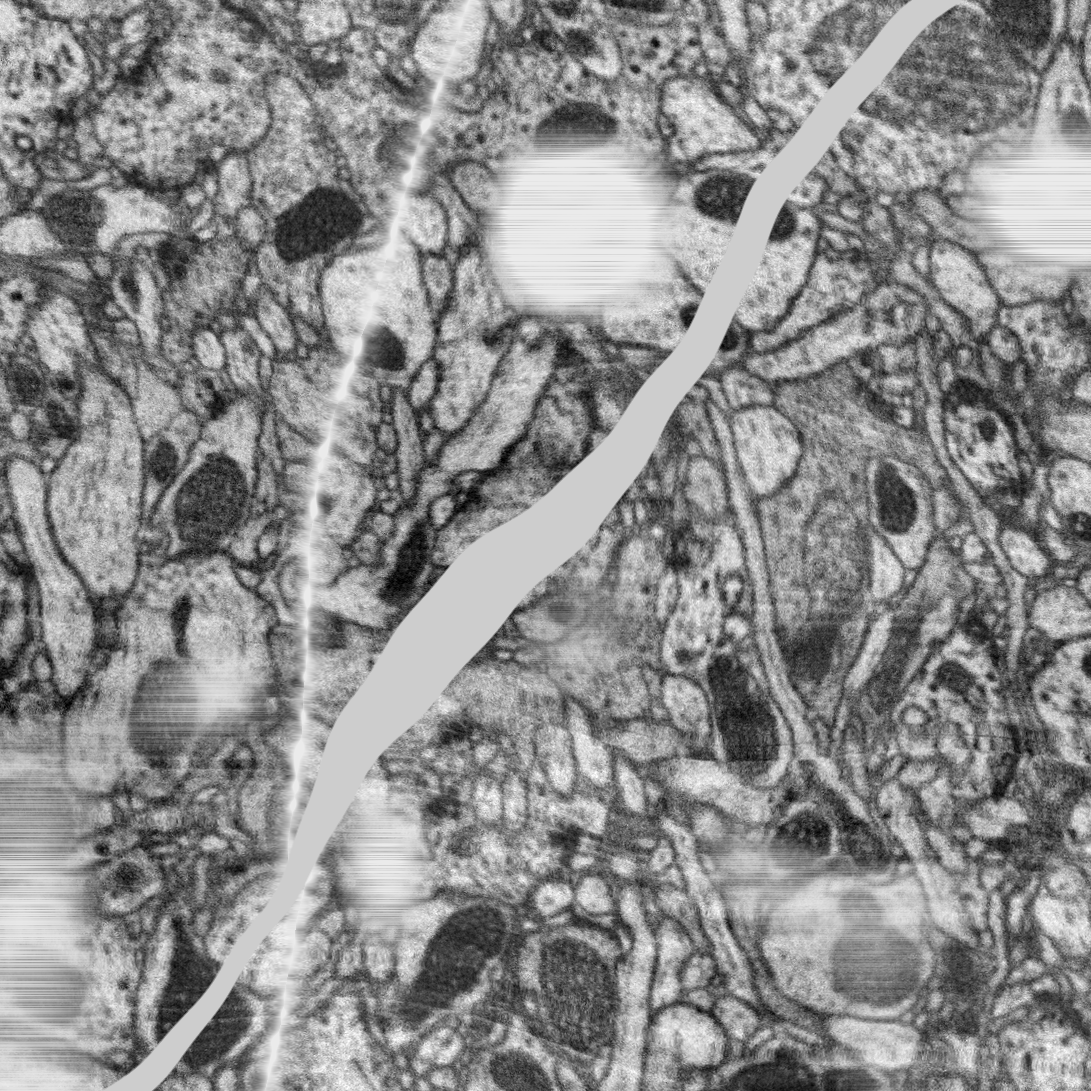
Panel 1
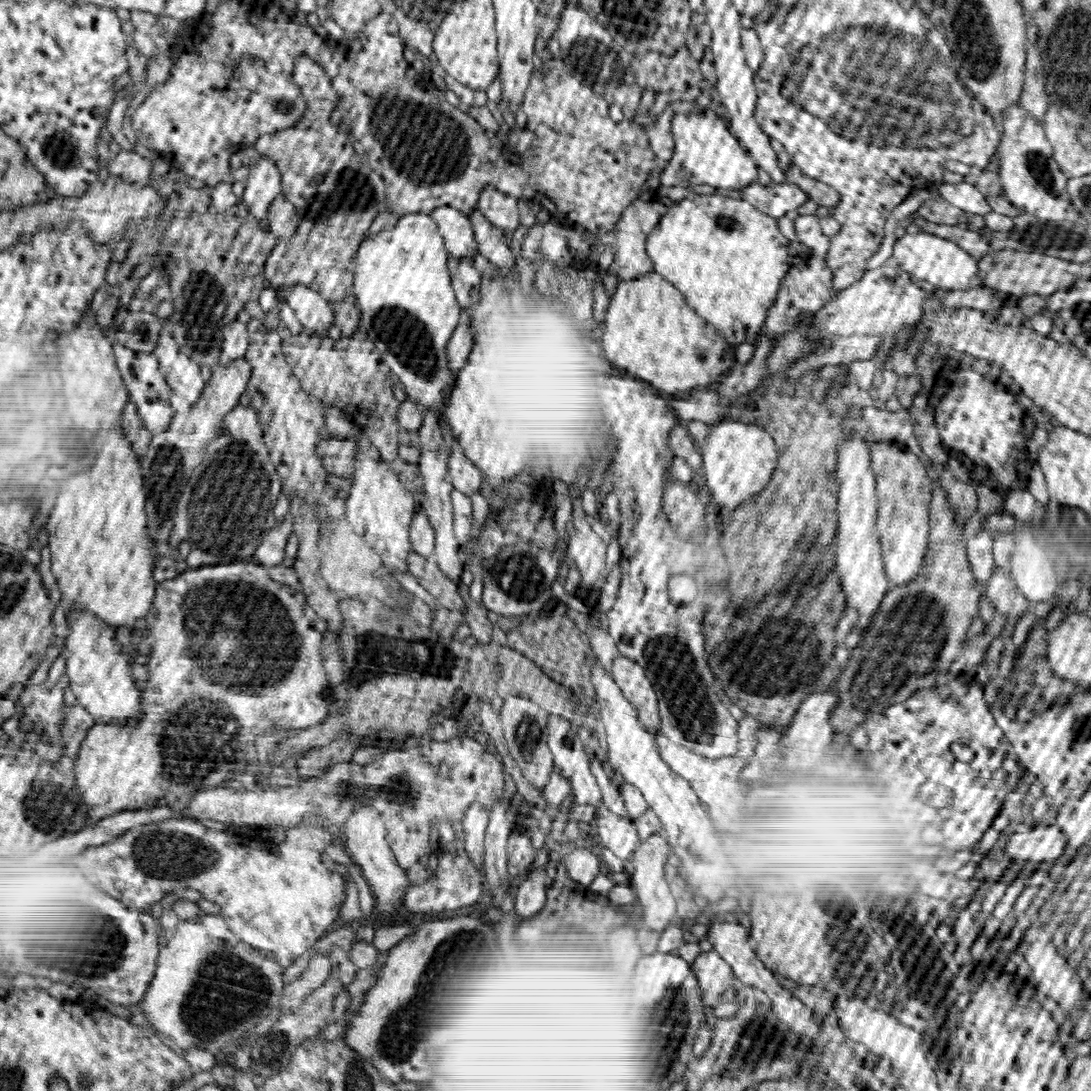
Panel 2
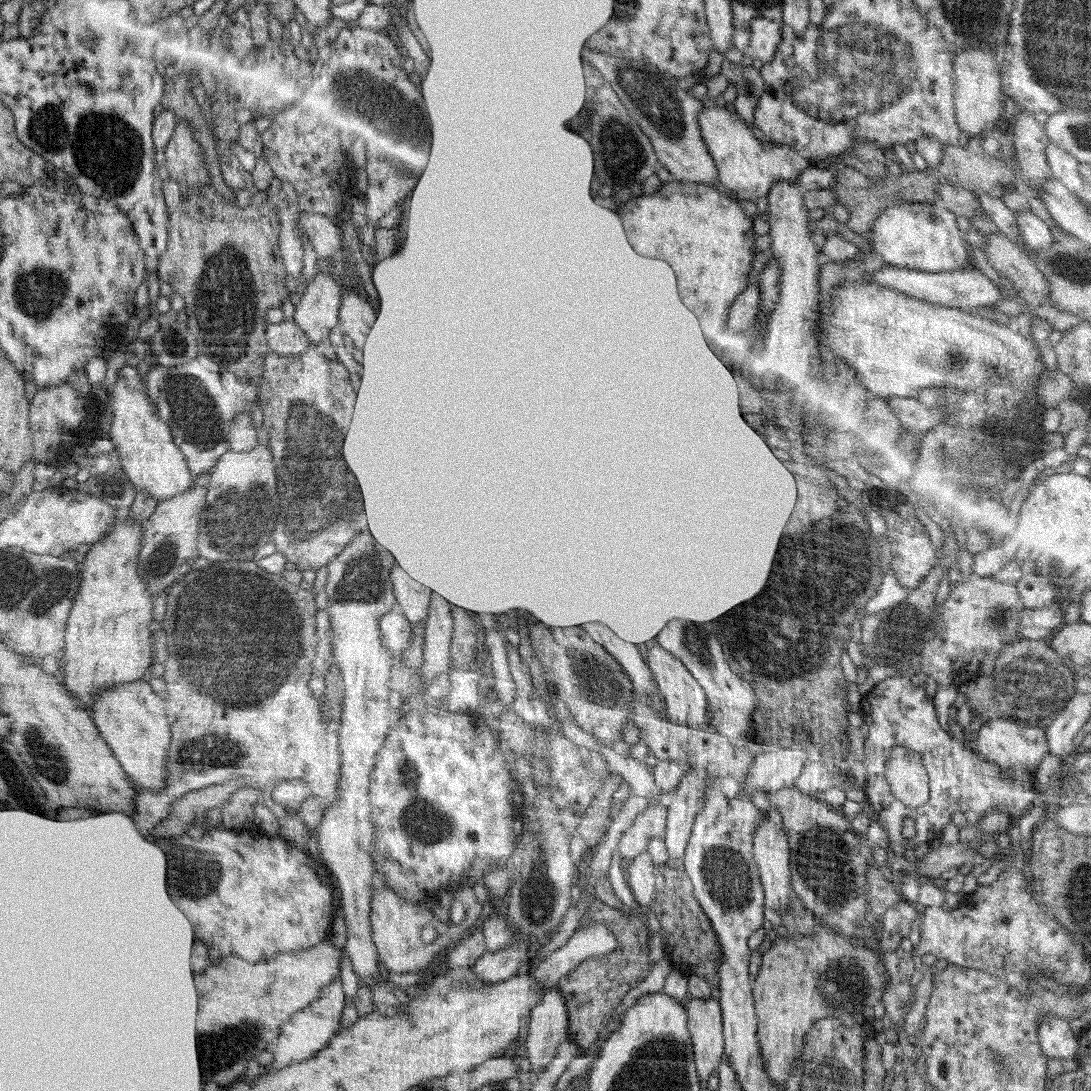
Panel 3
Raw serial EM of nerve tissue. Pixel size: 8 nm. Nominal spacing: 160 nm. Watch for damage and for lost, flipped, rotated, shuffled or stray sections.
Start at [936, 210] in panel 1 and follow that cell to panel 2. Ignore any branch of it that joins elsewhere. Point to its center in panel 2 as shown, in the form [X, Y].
[970, 242]

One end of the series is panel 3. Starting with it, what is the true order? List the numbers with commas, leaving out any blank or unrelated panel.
3, 2, 1

